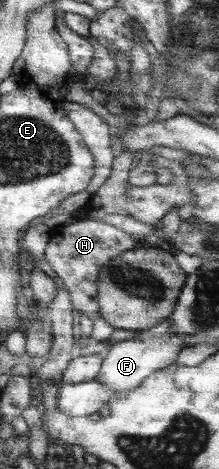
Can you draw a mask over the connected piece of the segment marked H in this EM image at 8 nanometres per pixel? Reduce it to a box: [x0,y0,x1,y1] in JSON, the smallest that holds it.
[44,219,141,320]

